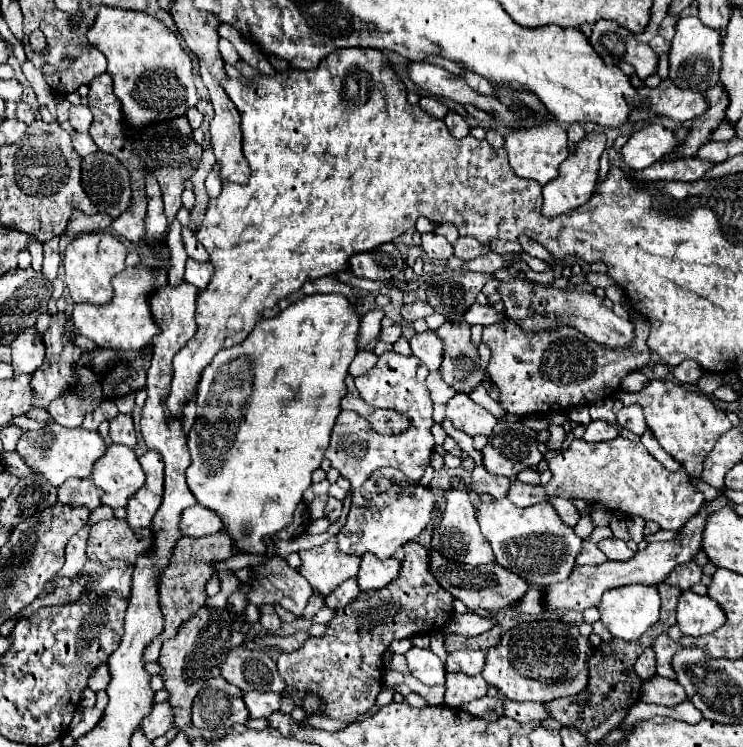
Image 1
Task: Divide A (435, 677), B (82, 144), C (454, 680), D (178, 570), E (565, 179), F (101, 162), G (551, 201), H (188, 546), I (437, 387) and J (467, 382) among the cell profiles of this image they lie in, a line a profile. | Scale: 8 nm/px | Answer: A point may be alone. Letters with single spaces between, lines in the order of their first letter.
A
B
C
D H
E G
F
I
J

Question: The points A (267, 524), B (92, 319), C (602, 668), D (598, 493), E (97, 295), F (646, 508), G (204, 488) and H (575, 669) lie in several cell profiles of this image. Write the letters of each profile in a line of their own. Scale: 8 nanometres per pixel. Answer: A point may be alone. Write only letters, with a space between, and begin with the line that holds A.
A G
B
C
D F
E
H

